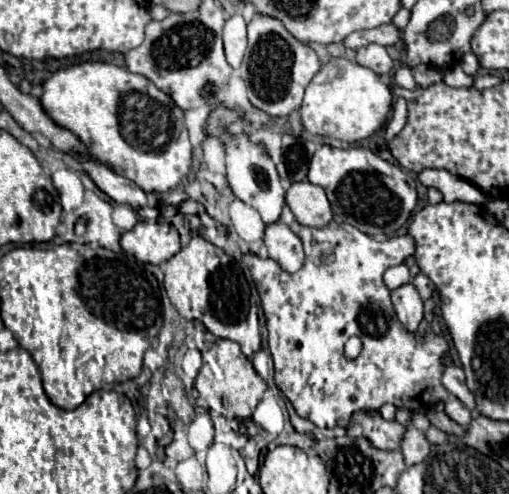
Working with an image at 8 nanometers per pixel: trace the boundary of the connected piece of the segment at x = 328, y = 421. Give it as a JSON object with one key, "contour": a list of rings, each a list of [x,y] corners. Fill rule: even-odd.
{"contour":[[[332,220],[326,228],[308,228],[308,226],[302,226],[298,222],[292,224],[292,232],[302,240],[304,244],[304,252],[306,252],[306,262],[304,266],[296,272],[296,274],[288,274],[284,272],[274,260],[270,258],[260,258],[260,256],[252,256],[252,254],[246,254],[244,256],[244,264],[252,270],[252,276],[254,276],[254,282],[256,282],[256,288],[258,288],[258,294],[260,294],[260,302],[262,302],[262,310],[264,310],[264,316],[266,319],[266,327],[268,329],[268,348],[270,354],[272,354],[272,360],[274,360],[274,368],[276,368],[276,386],[284,392],[284,396],[292,402],[294,410],[298,412],[298,416],[302,418],[308,418],[310,422],[314,422],[318,428],[336,428],[336,426],[348,426],[350,418],[354,412],[366,412],[366,408],[370,408],[370,412],[378,412],[384,404],[394,404],[396,408],[408,408],[408,410],[414,410],[414,412],[426,412],[426,408],[430,408],[432,404],[436,402],[446,402],[448,400],[448,390],[442,386],[442,372],[446,370],[446,364],[450,362],[450,350],[448,350],[448,342],[434,334],[434,332],[426,332],[426,336],[420,336],[418,332],[406,332],[402,328],[402,324],[398,324],[398,318],[394,316],[394,308],[392,308],[392,302],[390,302],[390,290],[386,288],[384,280],[382,280],[382,274],[386,268],[390,266],[396,266],[396,264],[402,264],[408,256],[414,254],[414,240],[404,234],[404,236],[394,236],[394,238],[388,238],[388,240],[374,240],[372,236],[366,236],[364,232],[360,232],[358,228],[346,224],[346,222],[336,222]],[[350,336],[358,336],[364,344],[360,356],[356,360],[346,360],[344,358],[344,344]]]}

